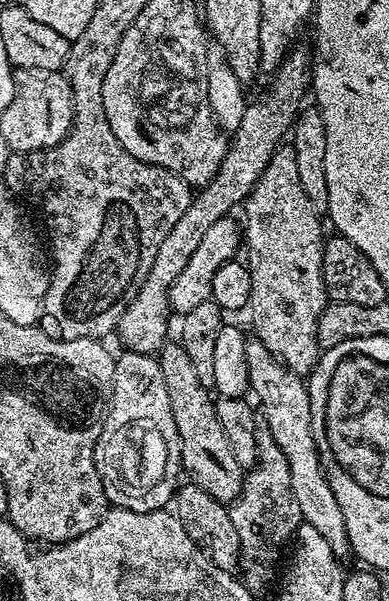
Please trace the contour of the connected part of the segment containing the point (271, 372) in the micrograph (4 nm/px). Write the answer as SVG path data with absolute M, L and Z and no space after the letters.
M254 338L248 339L245 346L245 359L249 362L250 391L253 396L255 392L256 398L259 399L257 408L261 413L262 423L269 430L269 434L273 434L273 442L281 446L281 454L285 454L285 462L289 462L293 498L297 498L303 523L313 526L313 530L317 530L317 534L321 534L321 538L329 542L329 550L333 550L335 556L350 557L352 550L349 530L345 530L345 517L341 514L341 506L337 506L337 497L329 486L329 478L323 469L317 442L313 438L309 394L304 377L289 371L260 340Z

